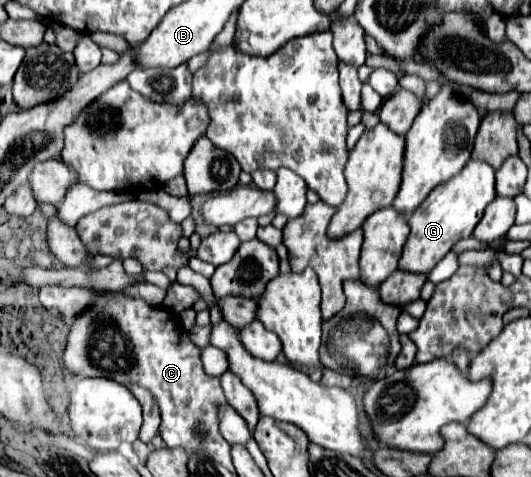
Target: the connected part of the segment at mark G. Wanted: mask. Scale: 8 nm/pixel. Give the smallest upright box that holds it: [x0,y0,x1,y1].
[398,162,496,274]

